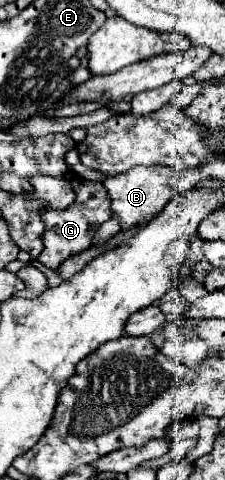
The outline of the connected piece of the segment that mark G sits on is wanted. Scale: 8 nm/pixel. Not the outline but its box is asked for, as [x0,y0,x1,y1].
[38,182,110,270]

